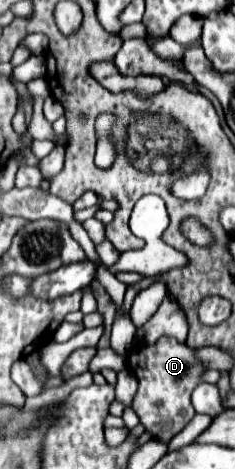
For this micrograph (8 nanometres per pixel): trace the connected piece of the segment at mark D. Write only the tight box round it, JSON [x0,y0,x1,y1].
[127,336,208,443]

